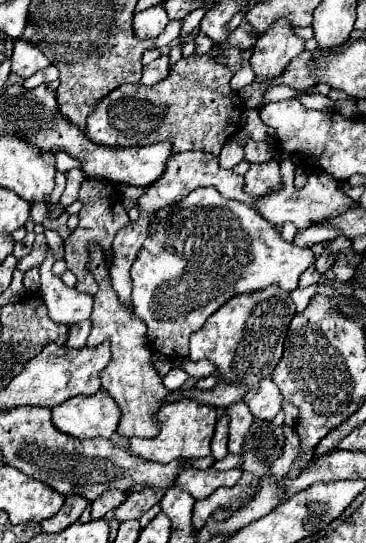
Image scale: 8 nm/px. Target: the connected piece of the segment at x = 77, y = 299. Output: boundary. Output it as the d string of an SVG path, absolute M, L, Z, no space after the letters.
M48 251L46 261L40 265L40 279L42 279L40 293L48 307L48 315L52 317L52 321L66 325L90 319L94 297L88 293L80 293L78 289L66 287L62 279L50 271L50 263L54 261L56 259Z

